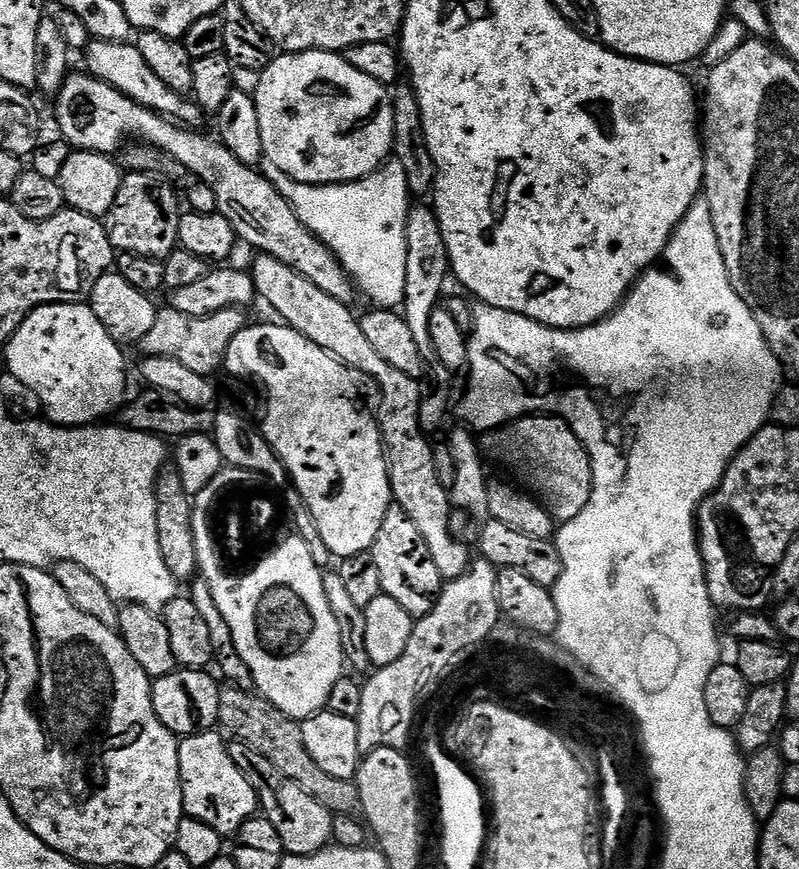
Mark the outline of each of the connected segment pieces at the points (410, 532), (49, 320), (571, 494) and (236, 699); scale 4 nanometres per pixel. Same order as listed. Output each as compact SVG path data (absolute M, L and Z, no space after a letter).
M395 506L386 510L386 518L382 518L382 530L378 530L378 538L370 549L370 555L382 577L383 595L394 598L394 602L398 602L398 606L402 606L402 610L406 610L414 618L425 616L434 607L442 587L438 566L434 566L430 549L422 539L418 525L410 519L406 510Z
M87 303L47 304L36 308L22 322L22 326L6 341L4 360L8 363L7 375L19 378L38 394L47 419L61 428L87 428L99 425L108 415L119 413L126 403L124 391L128 376L124 373L124 356L121 345L98 322Z
M533 414L521 416L489 432L483 437L482 448L489 457L505 464L516 476L521 476L528 485L527 491L543 504L553 520L563 522L578 518L592 493L592 463L584 443L560 416Z
M231 686L221 687L219 727L229 737L232 735L239 743L250 746L250 750L258 750L258 754L262 754L266 762L273 764L274 770L282 770L282 774L286 774L290 782L298 782L302 790L306 790L306 794L310 794L310 798L317 800L327 812L354 817L363 813L362 798L356 783L334 778L322 771L306 751L300 721L291 720L286 713L278 710L278 706L274 706L263 696L256 692L243 692Z

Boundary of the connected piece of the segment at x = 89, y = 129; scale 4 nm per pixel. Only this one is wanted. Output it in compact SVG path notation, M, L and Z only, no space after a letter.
M69 74L64 79L64 85L54 97L56 124L60 127L59 135L67 140L73 149L82 152L116 154L125 144L139 142L154 146L158 150L178 158L178 162L182 162L182 166L186 166L186 170L190 170L196 175L199 183L210 186L210 189L214 190L217 211L222 214L222 218L226 218L226 222L230 222L230 226L234 226L237 237L243 243L245 240L250 247L257 248L255 250L257 253L278 258L278 262L290 266L290 270L294 270L299 276L306 278L306 282L314 282L314 286L318 286L318 290L324 291L325 294L330 294L330 298L338 298L338 302L349 306L355 305L358 289L355 284L350 282L348 271L340 265L340 259L304 225L290 206L290 202L286 202L286 198L282 198L279 190L264 177L263 171L257 170L253 165L238 162L238 158L234 158L234 154L230 154L230 150L226 150L226 146L221 144L219 139L212 137L211 140L210 137L196 132L200 130L189 130L177 121L160 116L138 102L126 98L126 94L122 94L106 82L96 79L95 76L83 75Z

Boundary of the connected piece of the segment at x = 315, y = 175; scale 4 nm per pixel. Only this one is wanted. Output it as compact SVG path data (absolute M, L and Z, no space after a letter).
M289 52L280 54L272 61L272 65L259 73L260 80L254 87L256 105L258 106L258 126L262 126L262 146L264 147L264 160L269 164L278 166L282 174L290 174L300 184L348 184L352 180L360 180L375 172L393 155L392 139L394 138L394 110L389 89L383 84L374 82L362 70L354 70L350 62L338 52Z

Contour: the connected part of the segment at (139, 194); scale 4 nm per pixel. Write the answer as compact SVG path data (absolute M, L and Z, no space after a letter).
M129 172L121 179L114 206L102 223L108 232L113 249L117 253L142 254L155 260L163 260L179 245L178 226L182 215L182 200L177 189L166 180L150 174Z

